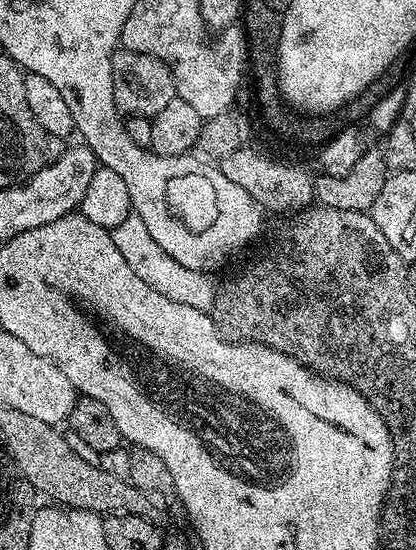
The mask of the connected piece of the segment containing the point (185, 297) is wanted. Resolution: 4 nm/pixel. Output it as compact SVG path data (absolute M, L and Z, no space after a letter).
M131 212L124 220L124 224L114 227L112 233L116 248L120 248L120 256L128 260L128 268L132 268L132 272L136 272L136 276L140 276L144 284L168 296L168 300L188 304L197 310L213 311L216 293L216 282L210 279L213 277L201 270L189 270L176 264L176 260L172 260L172 256L168 256L168 252L164 252L164 248L160 248L156 240L152 240L152 232L148 232L147 225L144 224L144 220L140 220L138 214Z

